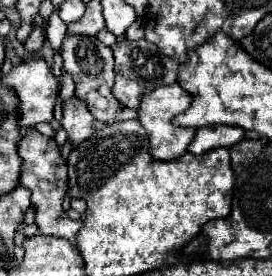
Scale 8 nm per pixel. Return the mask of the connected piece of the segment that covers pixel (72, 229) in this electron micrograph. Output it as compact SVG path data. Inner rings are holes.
M39 132L27 134L19 142L19 156L23 158L23 168L21 168L21 180L19 182L31 190L31 202L37 208L35 224L39 226L39 232L49 234L49 236L57 236L57 238L61 236L75 246L77 244L75 236L81 230L83 222L81 220L71 220L63 210L63 198L65 198L65 192L67 192L67 164L63 162L55 140L45 138Z

